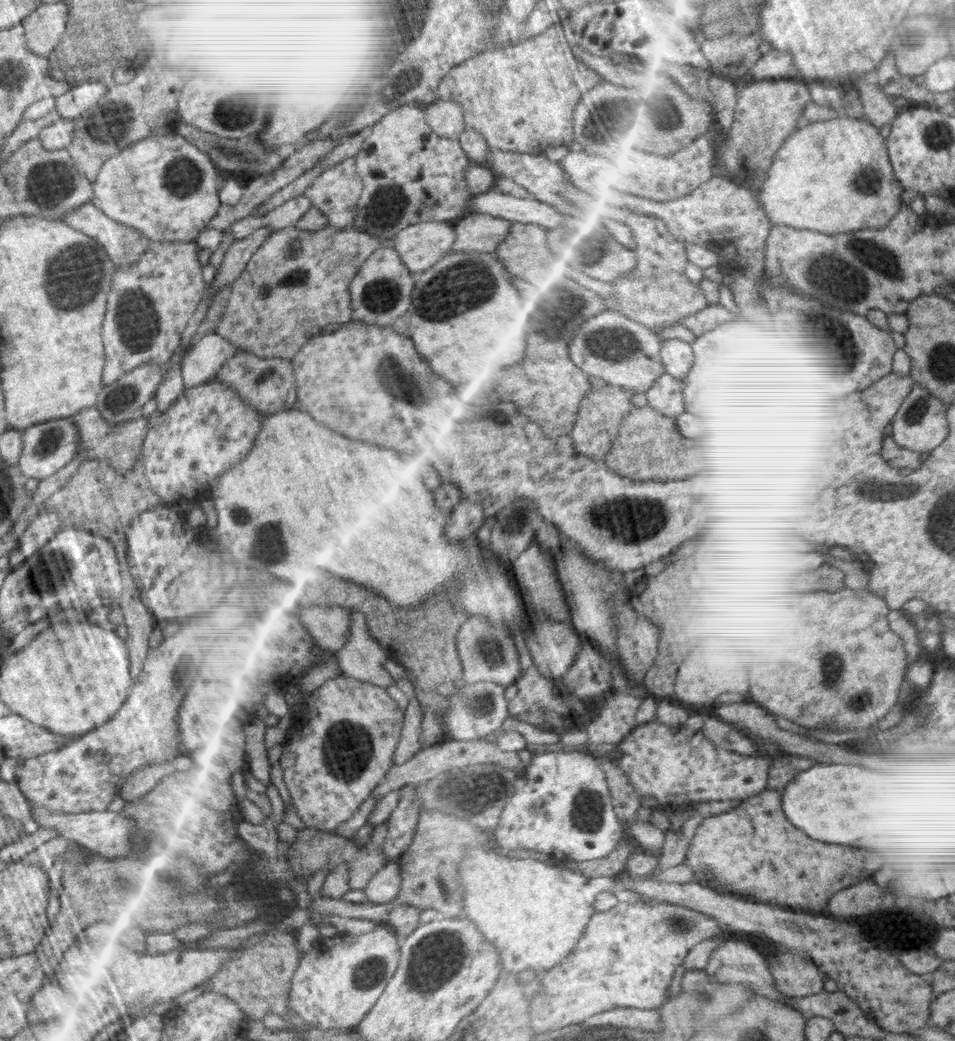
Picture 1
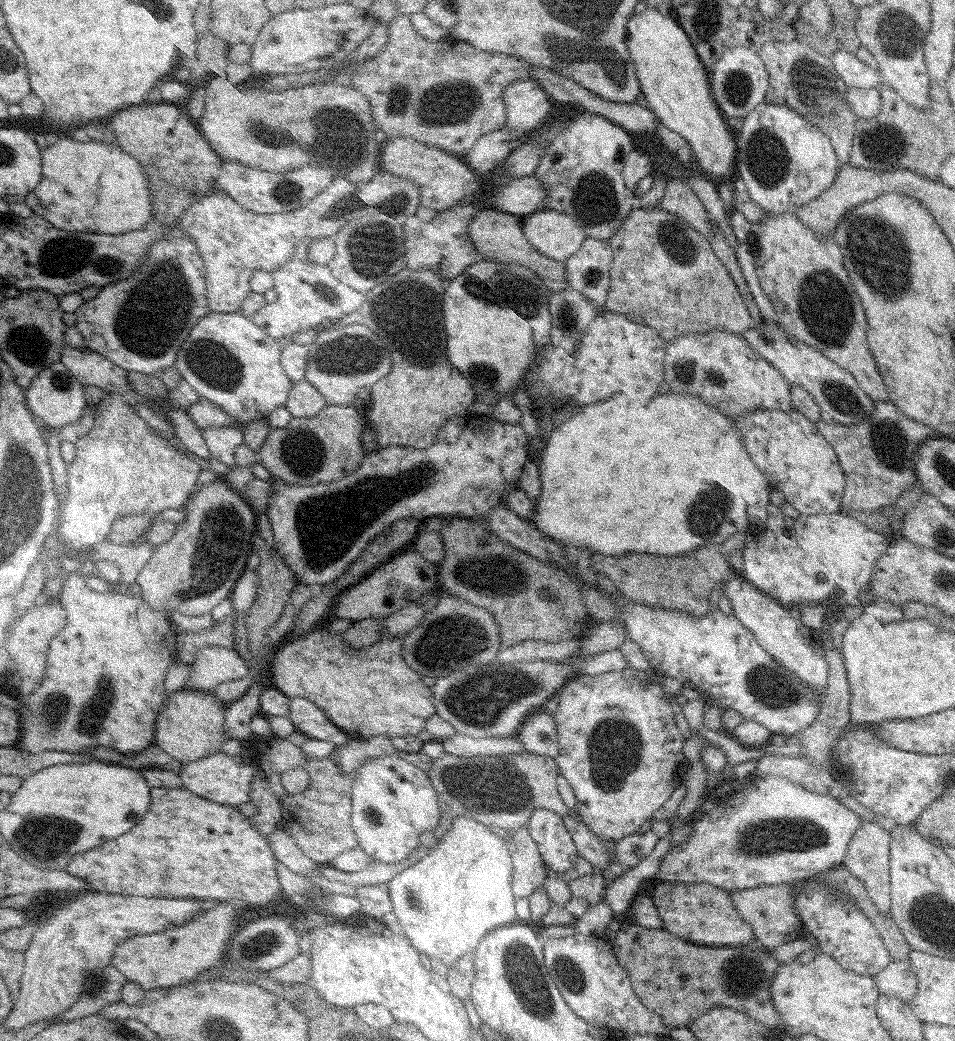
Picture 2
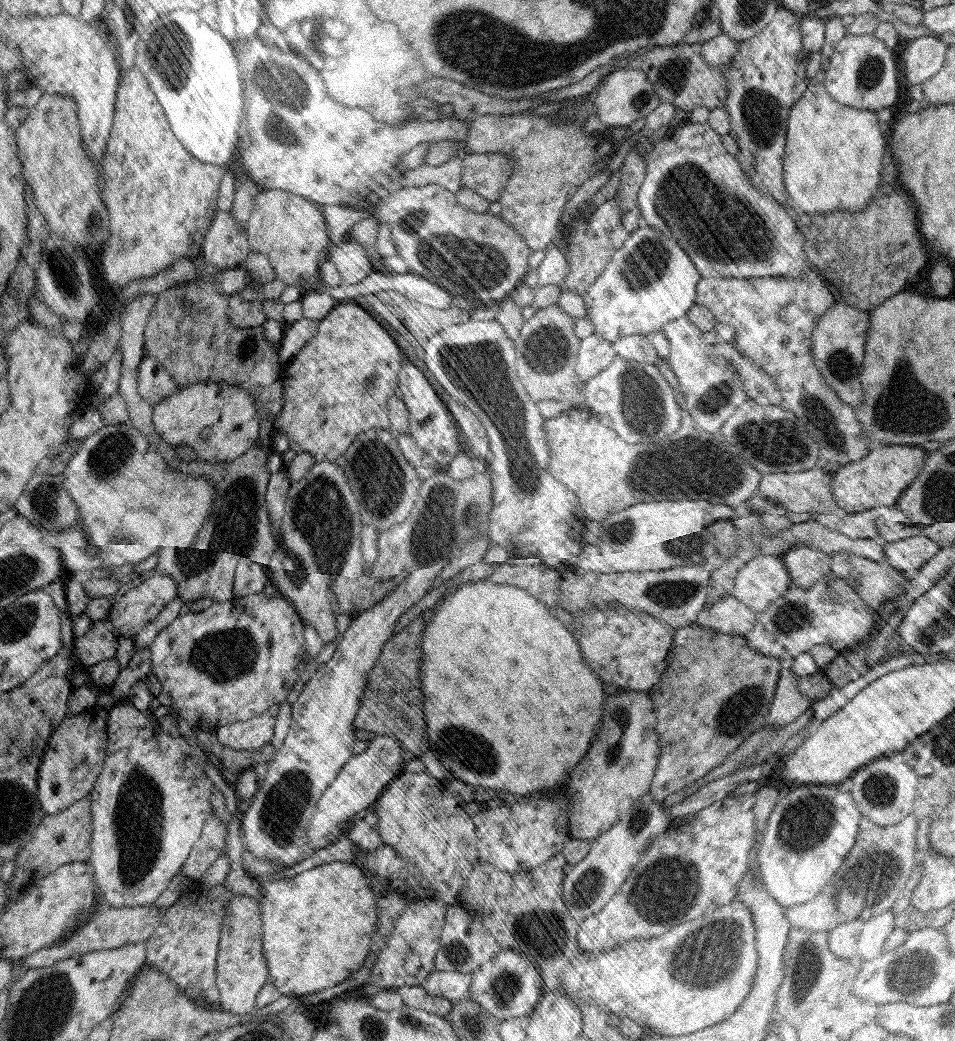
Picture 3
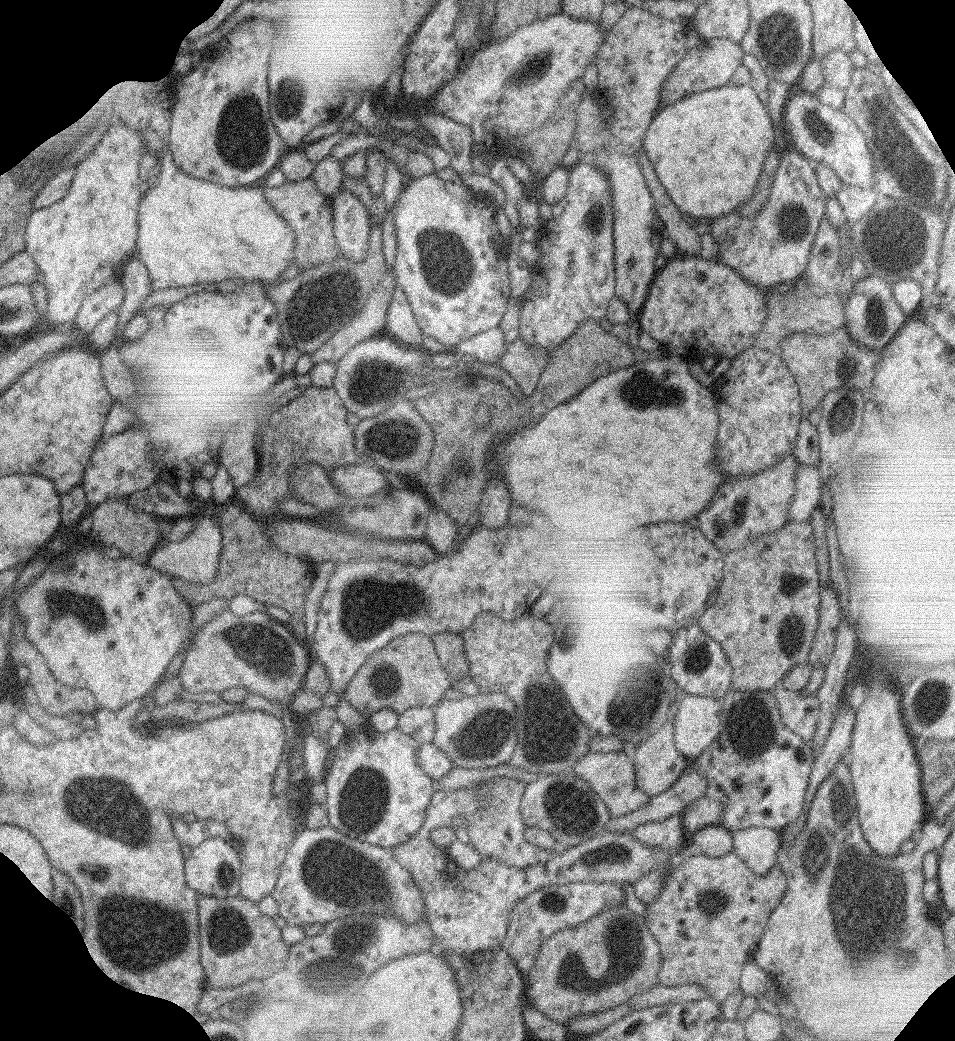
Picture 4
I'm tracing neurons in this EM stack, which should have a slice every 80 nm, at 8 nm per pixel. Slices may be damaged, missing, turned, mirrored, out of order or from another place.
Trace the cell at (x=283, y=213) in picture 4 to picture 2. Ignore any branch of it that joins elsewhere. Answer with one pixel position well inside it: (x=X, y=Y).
(x=528, y=871)

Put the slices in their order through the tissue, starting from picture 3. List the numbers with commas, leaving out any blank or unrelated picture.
3, 2, 4, 1

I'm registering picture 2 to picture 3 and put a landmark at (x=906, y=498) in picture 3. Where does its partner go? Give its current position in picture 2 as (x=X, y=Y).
(x=449, y=144)

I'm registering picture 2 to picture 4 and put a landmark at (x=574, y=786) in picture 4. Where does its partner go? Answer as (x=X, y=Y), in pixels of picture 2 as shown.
(x=391, y=261)

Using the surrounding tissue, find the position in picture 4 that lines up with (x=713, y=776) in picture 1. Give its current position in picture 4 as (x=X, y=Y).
(x=130, y=459)

